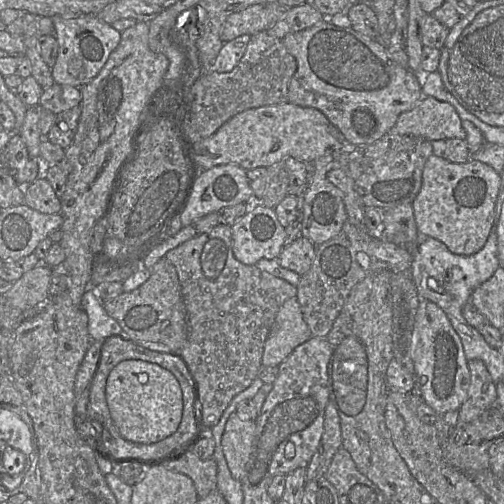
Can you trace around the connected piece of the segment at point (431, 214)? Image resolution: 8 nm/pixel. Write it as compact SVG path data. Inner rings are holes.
M431 155L424 166L422 185L412 202L418 232L442 242L456 255L470 256L485 245L493 228L501 176L478 160L452 163Z

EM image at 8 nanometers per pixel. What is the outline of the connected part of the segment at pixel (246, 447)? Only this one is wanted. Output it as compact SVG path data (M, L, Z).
M233 413L225 426L222 447L228 468L234 479L241 481L250 459L256 430L255 420Z

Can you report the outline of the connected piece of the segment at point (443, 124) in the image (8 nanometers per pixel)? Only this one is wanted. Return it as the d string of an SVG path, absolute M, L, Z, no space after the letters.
M424 96L413 109L401 113L390 132L429 141L466 139L466 131L455 108L429 96Z

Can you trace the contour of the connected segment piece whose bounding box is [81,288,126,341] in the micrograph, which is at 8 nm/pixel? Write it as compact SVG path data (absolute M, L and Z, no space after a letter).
M94 288L87 289L83 294L81 305L88 315L88 332L92 340L105 341L113 336L126 334L107 313Z

